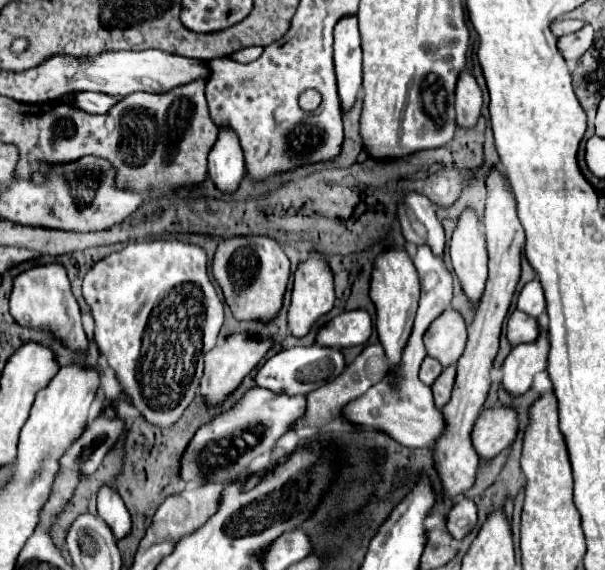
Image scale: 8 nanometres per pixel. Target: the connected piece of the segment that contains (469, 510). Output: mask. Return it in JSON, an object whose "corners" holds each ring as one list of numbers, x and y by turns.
{"corners":[[461,499,447,513,447,531,461,541,477,523,477,507,471,499]]}

